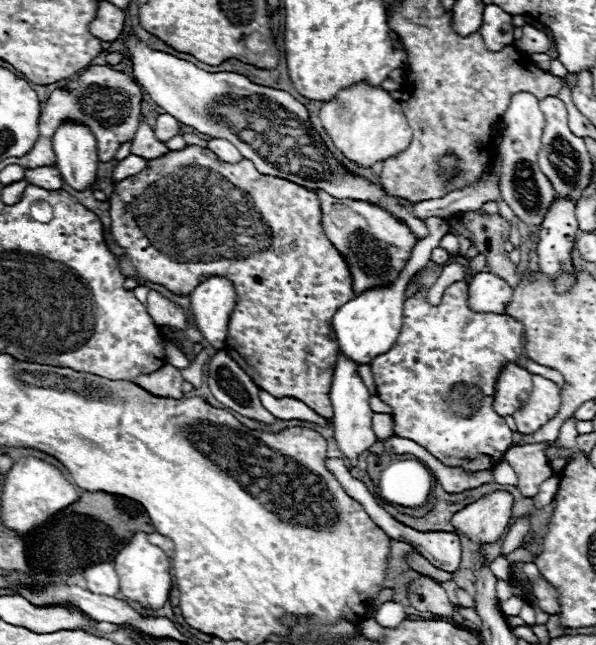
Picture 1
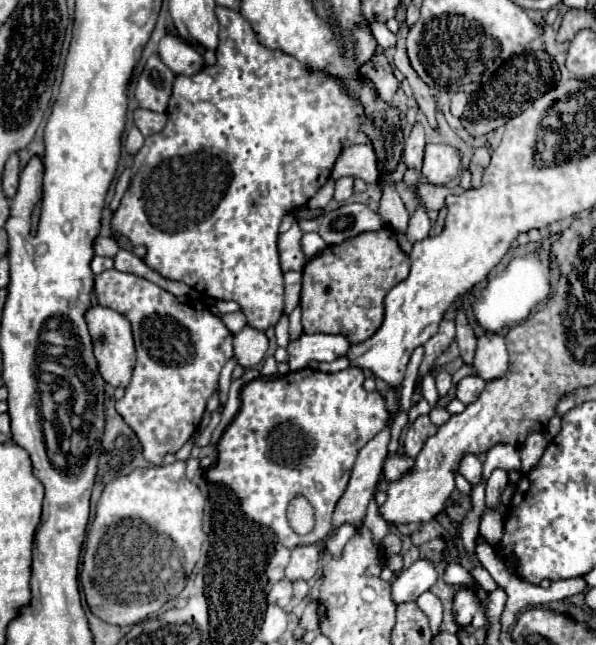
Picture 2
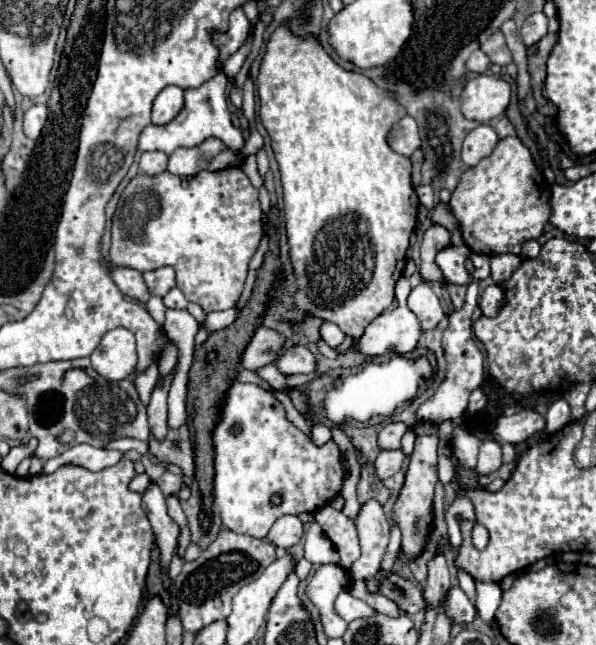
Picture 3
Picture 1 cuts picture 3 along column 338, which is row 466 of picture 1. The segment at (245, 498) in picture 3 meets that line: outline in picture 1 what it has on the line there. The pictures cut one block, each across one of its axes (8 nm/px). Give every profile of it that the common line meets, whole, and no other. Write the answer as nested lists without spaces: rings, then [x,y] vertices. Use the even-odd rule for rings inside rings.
[[[454,282],[444,290],[440,306],[426,304],[426,292],[418,292],[404,304],[404,324],[396,344],[370,362],[376,390],[382,402],[394,410],[394,434],[414,440],[442,464],[470,472],[496,466],[514,444],[512,430],[492,408],[494,384],[506,362],[520,364],[524,328],[506,314],[478,314],[468,308],[468,282]]]

